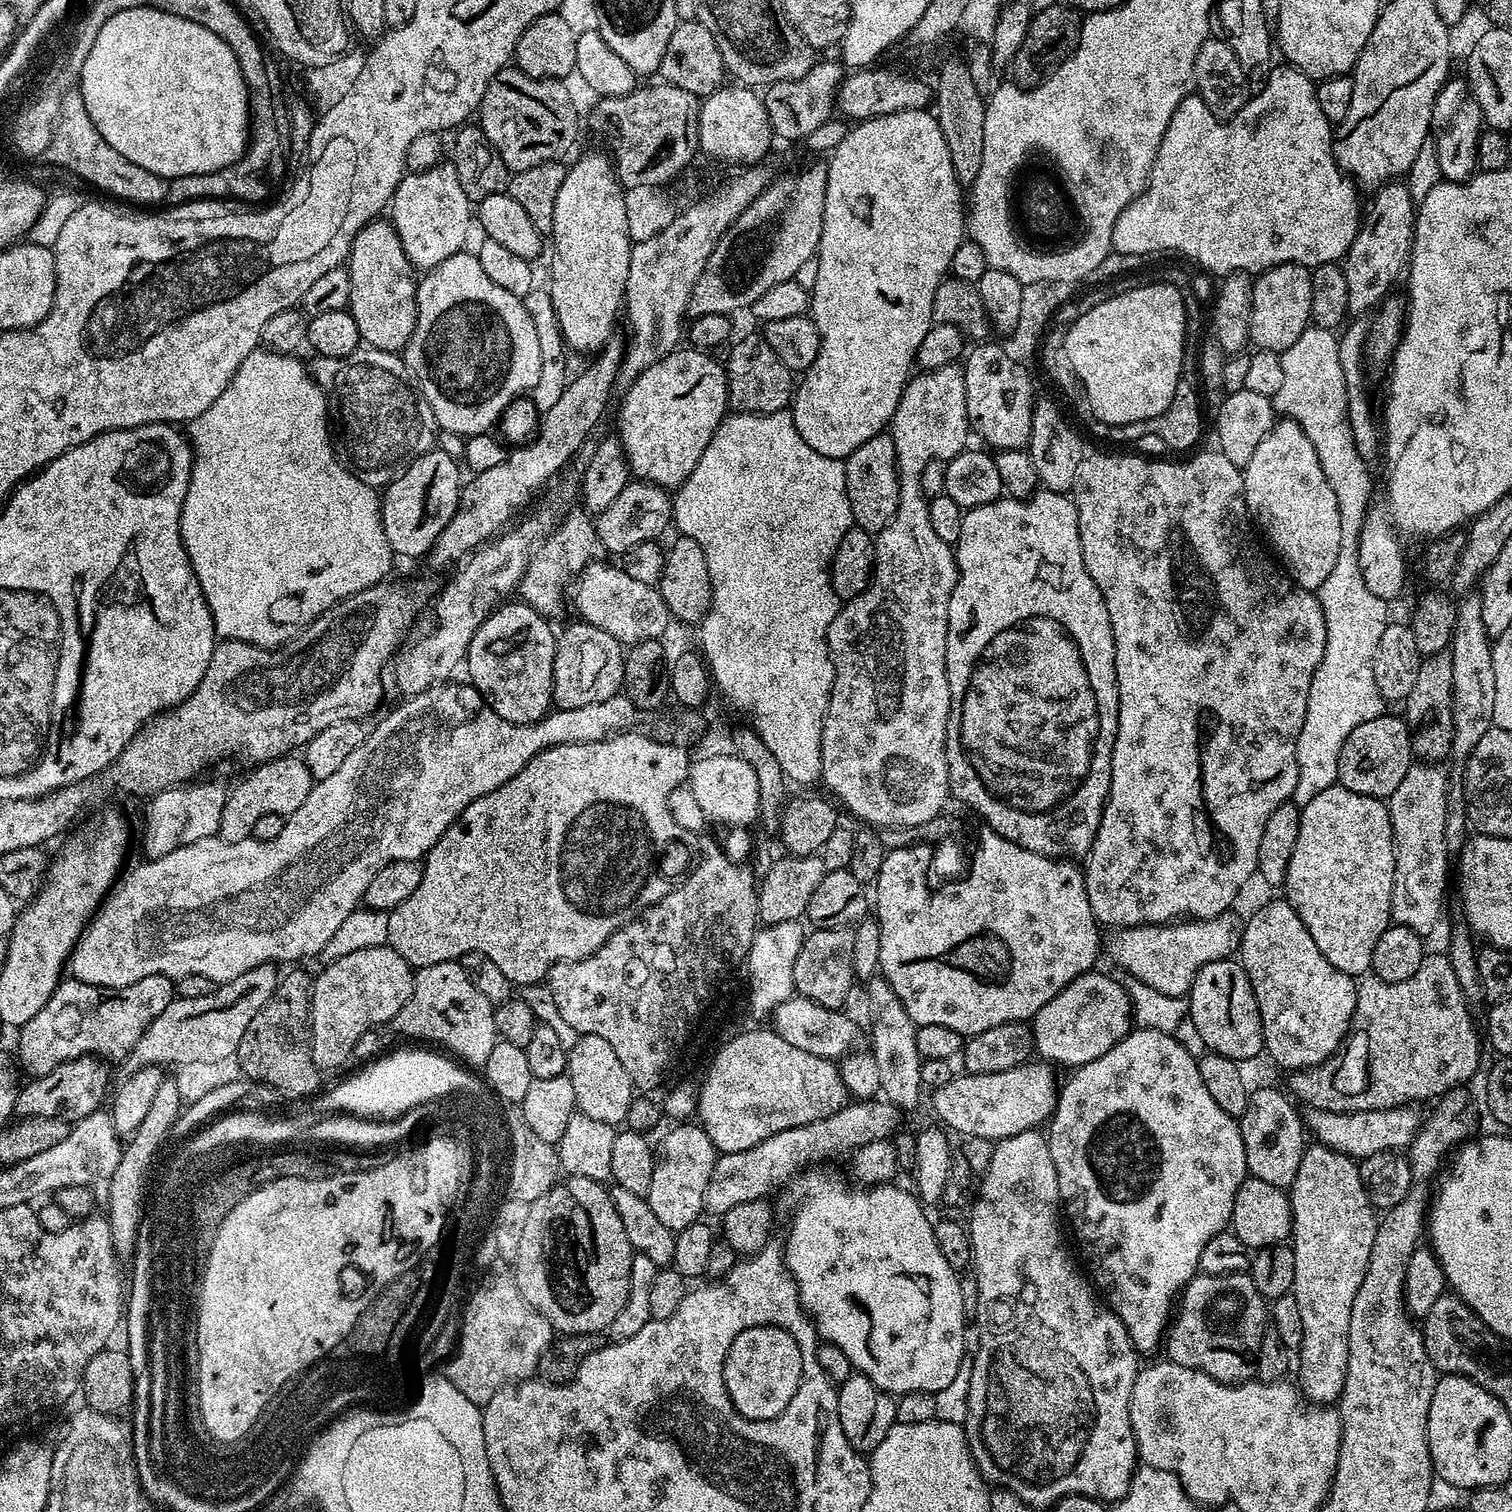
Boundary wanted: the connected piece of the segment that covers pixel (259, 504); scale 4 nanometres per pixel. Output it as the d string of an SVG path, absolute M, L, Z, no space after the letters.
M257 350L251 352L242 362L242 366L238 366L238 370L234 374L234 378L226 386L226 390L222 390L222 394L218 394L218 398L210 406L210 410L206 410L198 418L194 418L187 425L186 435L192 446L192 473L190 474L190 482L186 490L186 498L182 502L182 514L180 515L180 537L184 543L186 554L190 558L190 566L194 570L194 574L198 578L198 582L202 586L202 594L206 598L206 602L210 606L210 614L214 618L214 626L216 627L217 637L225 640L241 640L247 644L253 644L259 648L278 648L281 644L286 644L292 640L301 630L311 622L314 618L318 618L330 606L334 606L340 600L346 599L347 596L358 594L362 590L366 590L370 586L381 583L389 575L388 572L392 568L392 560L394 561L394 553L390 542L386 538L386 530L382 526L382 510L380 509L381 493L377 489L372 488L366 482L362 482L360 477L352 471L351 467L340 465L338 457L332 453L332 444L328 441L328 408L330 412L330 400L326 395L323 387L316 383L316 377L306 365L300 361L301 357L296 354L285 354L283 352L274 352L271 350Z

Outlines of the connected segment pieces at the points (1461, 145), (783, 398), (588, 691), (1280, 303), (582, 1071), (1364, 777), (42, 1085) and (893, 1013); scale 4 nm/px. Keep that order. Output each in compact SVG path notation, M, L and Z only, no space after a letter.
M1448 79L1440 88L1438 98L1434 102L1432 111L1431 135L1436 141L1438 150L1438 166L1441 177L1453 184L1462 184L1471 176L1475 176L1478 169L1478 138L1484 124L1484 115L1474 98L1474 94L1468 88L1467 79Z
M756 334L756 336L744 336L741 340L737 339L726 371L728 374L728 407L732 412L774 414L785 411L791 405L794 395L794 373L786 366L782 366L782 358L778 358L778 354L774 354L770 342L766 342L763 335Z
M575 623L559 629L556 637L552 698L557 709L606 702L618 695L624 686L625 645L606 634L606 630L598 630L598 626Z
M1279 264L1259 273L1252 281L1252 309L1250 310L1249 341L1257 349L1283 353L1302 338L1310 326L1310 286L1312 273L1305 264Z
M577 1035L574 1046L568 1049L566 1075L574 1085L577 1109L586 1114L586 1118L595 1118L598 1122L613 1126L623 1125L627 1121L634 1099L634 1085L622 1062L618 1062L618 1054L614 1054L610 1042L597 1036Z
M1385 714L1370 718L1370 722L1354 726L1354 730L1350 730L1350 738L1342 742L1342 750L1338 754L1338 784L1346 790L1354 790L1354 794L1387 801L1394 790L1398 790L1402 778L1406 778L1406 770L1410 770L1413 763L1412 736L1403 715Z
M79 1056L70 1062L62 1062L50 1074L29 1079L19 1089L15 1111L21 1117L61 1116L79 1118L90 1112L101 1111L104 1091L108 1088L108 1068L105 1061L95 1056Z
M874 976L865 986L867 986L866 1008L872 1038L870 1054L875 1058L875 1065L878 1066L881 1095L889 1103L908 1113L919 1106L920 1092L922 1093L924 1088L921 1082L923 1059L918 1054L916 1044L918 1026L906 1014L901 999L894 993L887 980L881 976Z

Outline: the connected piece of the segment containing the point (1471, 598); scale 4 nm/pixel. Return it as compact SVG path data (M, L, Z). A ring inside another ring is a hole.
M1468 594L1459 601L1456 610L1456 629L1452 635L1450 651L1454 662L1454 682L1452 683L1452 713L1454 714L1454 742L1451 759L1457 762L1467 760L1468 755L1478 746L1482 734L1492 727L1494 718L1494 662L1492 661L1493 637L1489 636L1486 626L1482 624L1482 602L1479 595Z

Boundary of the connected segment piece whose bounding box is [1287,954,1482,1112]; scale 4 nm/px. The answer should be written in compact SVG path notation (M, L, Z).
M1444 954L1425 955L1422 966L1418 966L1418 970L1414 970L1414 974L1406 978L1406 982L1361 979L1356 989L1352 1027L1342 1051L1335 1052L1312 1068L1289 1071L1287 1091L1301 1105L1304 1103L1308 1108L1331 1112L1402 1108L1415 1105L1420 1102L1416 1100L1426 1100L1430 1096L1439 1098L1449 1088L1463 1085L1468 1072L1476 1072L1480 1068L1482 1036L1478 1031L1478 1024L1472 1021L1472 1012L1468 1008L1471 1008L1470 1001L1464 997L1462 986L1458 986L1458 977L1454 974L1454 966L1450 966L1448 957Z

